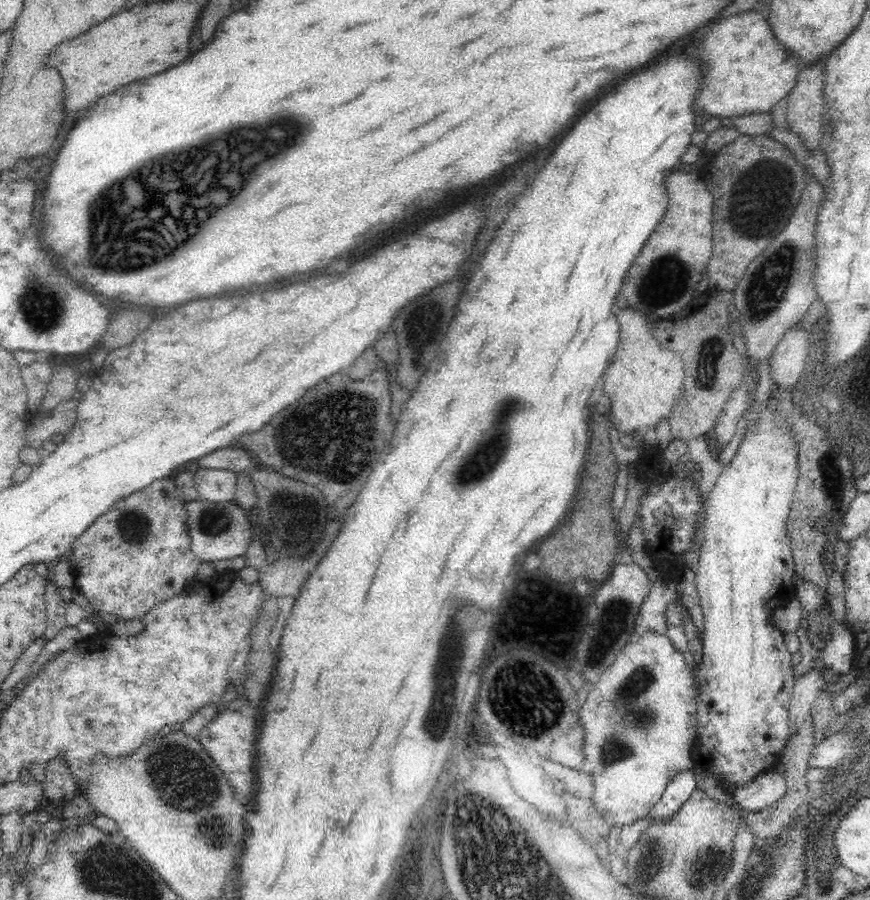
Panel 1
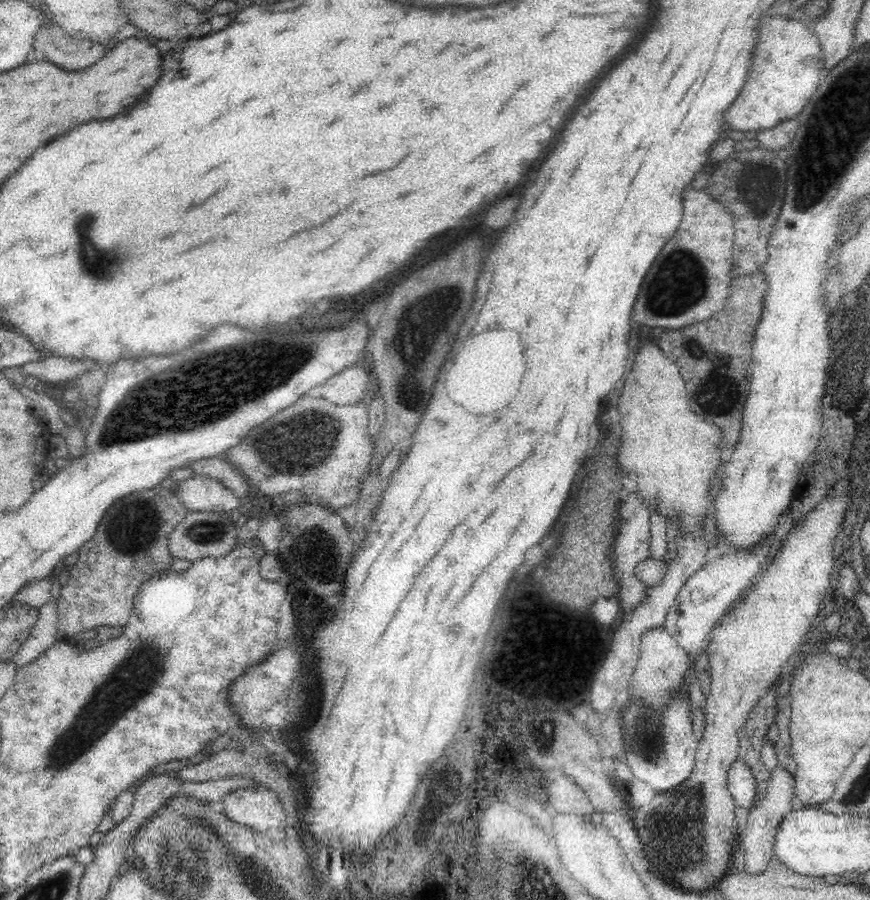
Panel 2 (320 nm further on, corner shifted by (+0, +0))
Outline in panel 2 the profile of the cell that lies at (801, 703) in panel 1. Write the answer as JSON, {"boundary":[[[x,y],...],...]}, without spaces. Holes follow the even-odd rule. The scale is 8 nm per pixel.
{"boundary":[[[782,767],[776,768],[771,773],[770,780],[768,780],[766,796],[760,806],[756,810],[752,810],[750,814],[742,817],[740,838],[743,841],[744,871],[748,872],[748,874],[759,875],[767,867],[769,860],[772,859],[773,845],[777,834],[776,828],[778,828],[780,820],[784,819],[793,810],[794,788],[794,776],[783,770]]]}

